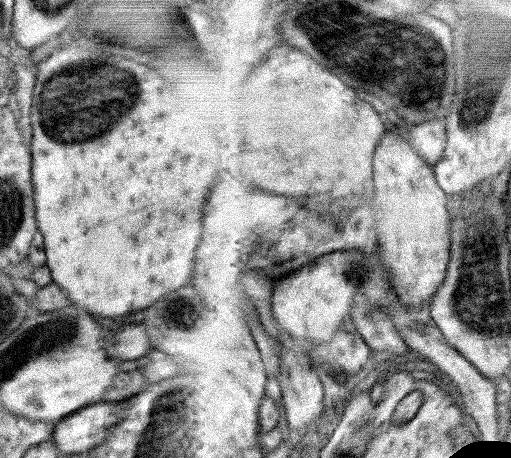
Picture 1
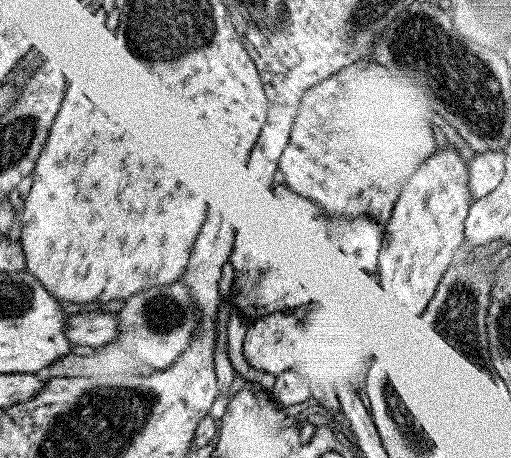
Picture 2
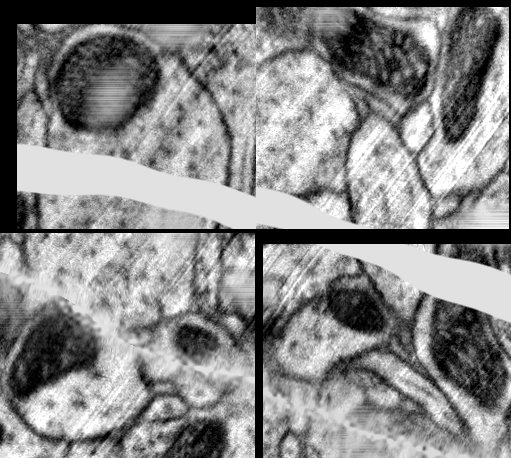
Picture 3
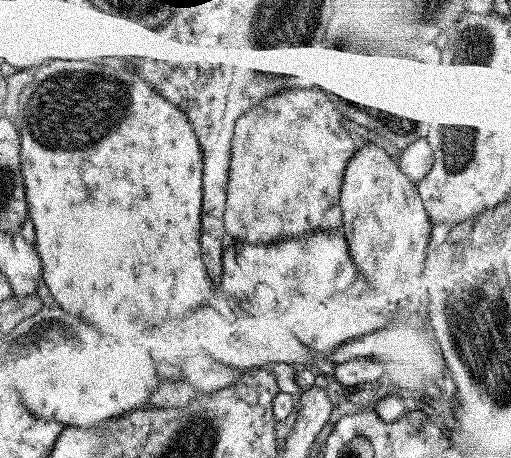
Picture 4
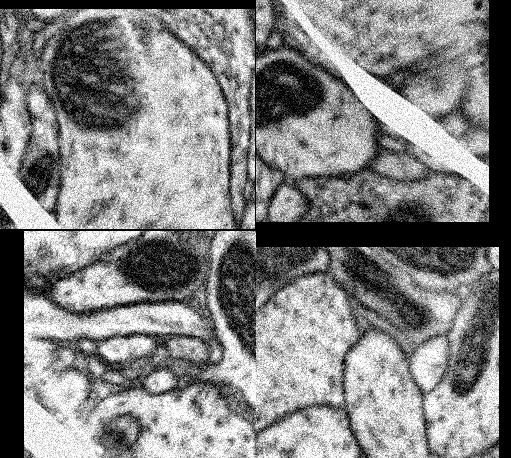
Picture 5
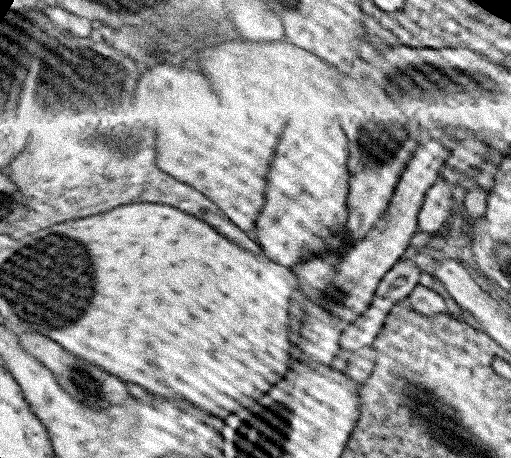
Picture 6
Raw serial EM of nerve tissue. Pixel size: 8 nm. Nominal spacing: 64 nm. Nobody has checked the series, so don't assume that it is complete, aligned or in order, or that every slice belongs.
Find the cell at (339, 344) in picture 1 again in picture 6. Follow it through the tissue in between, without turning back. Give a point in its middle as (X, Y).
(436, 207)

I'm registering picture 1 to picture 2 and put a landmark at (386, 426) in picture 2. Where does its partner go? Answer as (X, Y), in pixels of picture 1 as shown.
(464, 339)

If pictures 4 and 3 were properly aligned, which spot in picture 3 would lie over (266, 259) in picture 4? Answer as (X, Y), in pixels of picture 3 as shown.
(274, 252)

